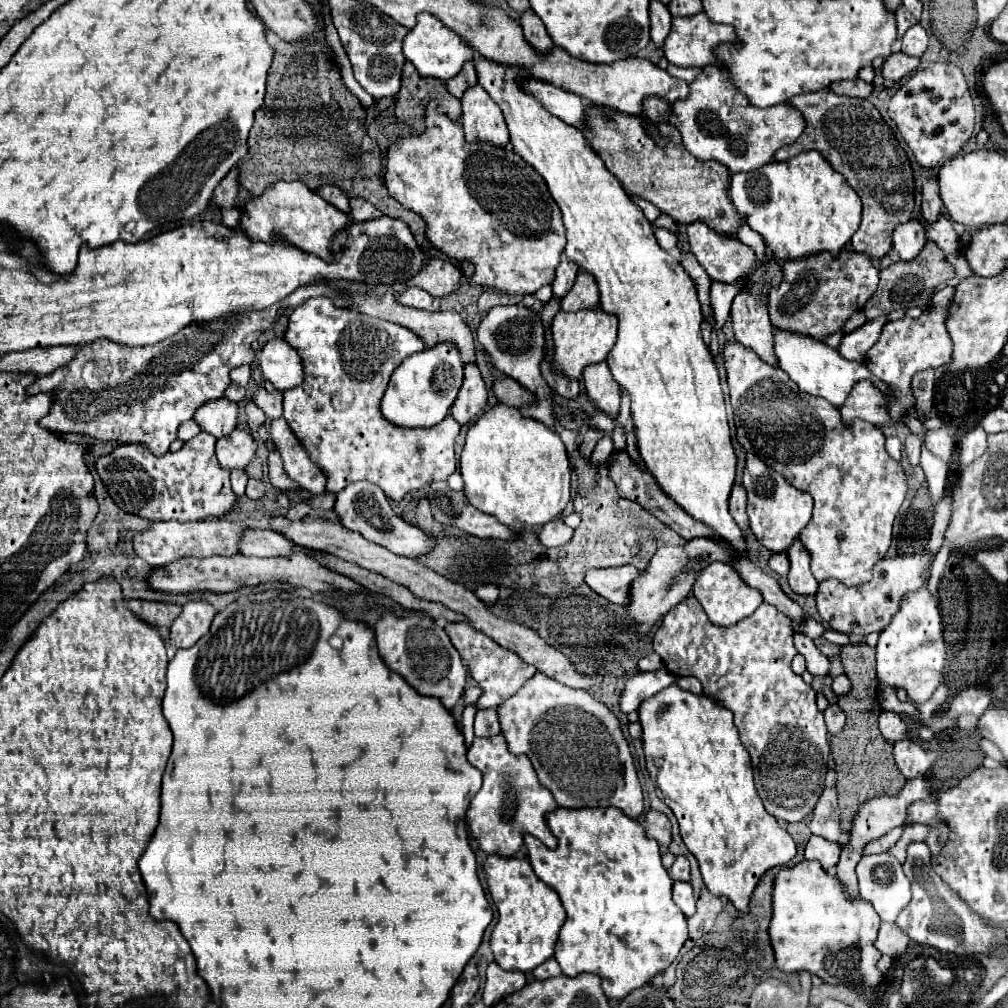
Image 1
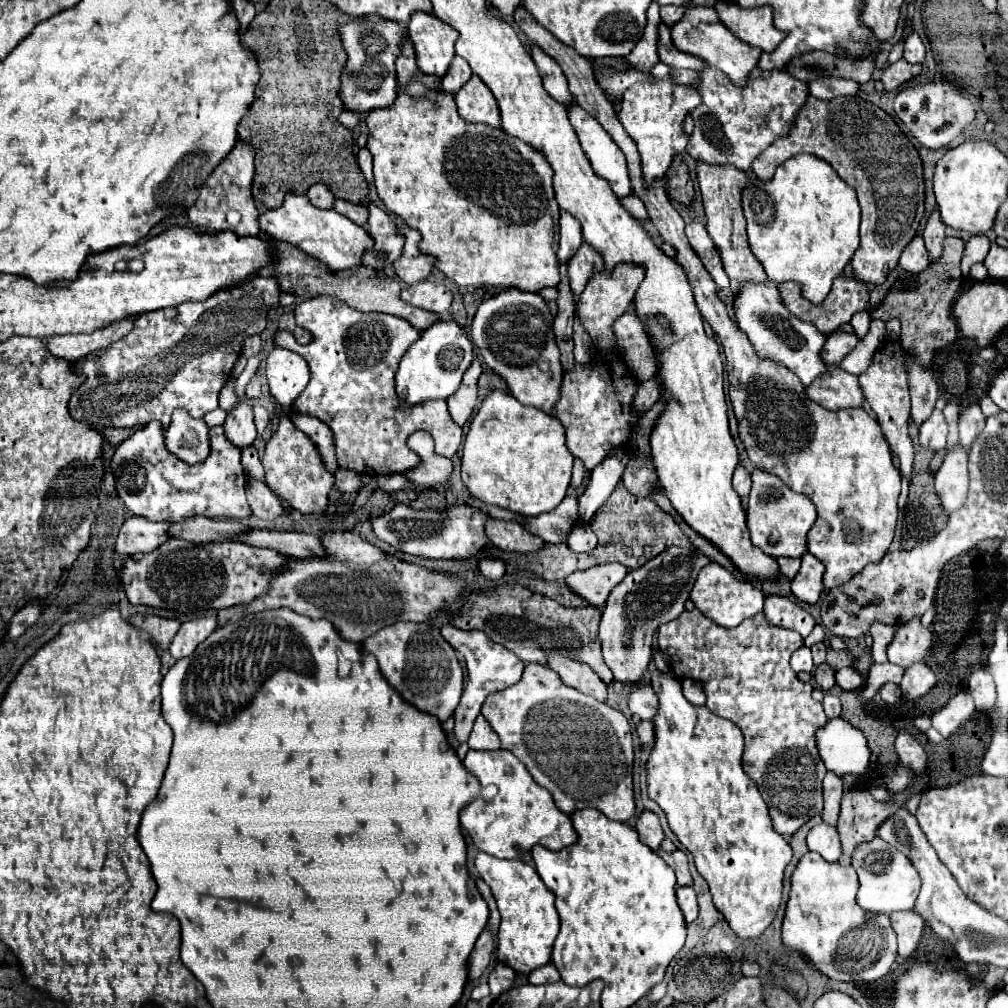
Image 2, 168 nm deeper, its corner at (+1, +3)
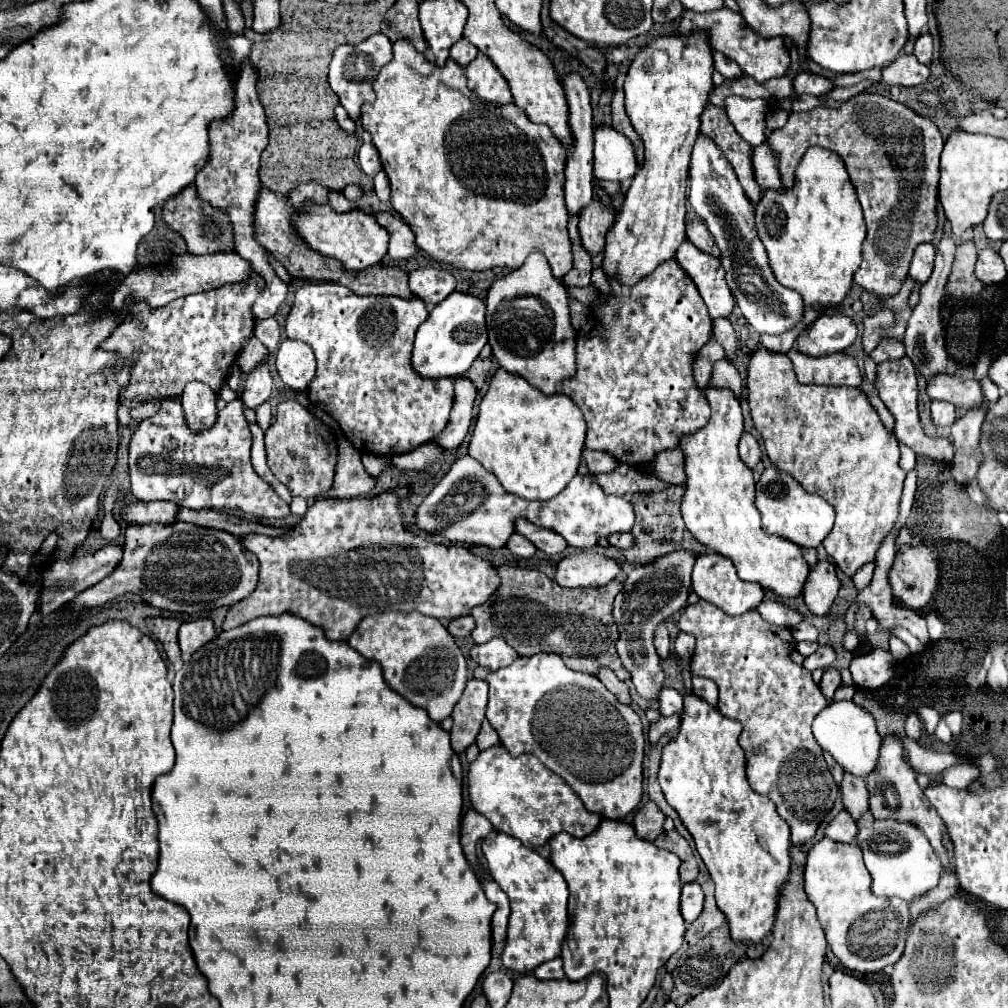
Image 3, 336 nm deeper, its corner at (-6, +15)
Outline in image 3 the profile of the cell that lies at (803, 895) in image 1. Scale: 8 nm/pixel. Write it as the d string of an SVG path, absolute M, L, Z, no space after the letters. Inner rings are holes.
M827 837L817 841L805 863L805 893L817 909L817 919L827 935L833 955L853 973L873 973L893 965L903 955L909 905L903 899L885 899L871 893L871 875L857 845L837 843Z

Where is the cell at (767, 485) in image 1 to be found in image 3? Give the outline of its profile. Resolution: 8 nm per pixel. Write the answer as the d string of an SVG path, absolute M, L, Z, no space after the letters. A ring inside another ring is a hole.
M775 465L767 467L757 483L755 507L763 517L765 533L789 539L799 547L819 547L823 539L829 535L835 519L833 507L823 497L807 493L789 473L783 473Z

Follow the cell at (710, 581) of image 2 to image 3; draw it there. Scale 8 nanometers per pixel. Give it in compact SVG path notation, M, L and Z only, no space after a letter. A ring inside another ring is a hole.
M719 553L699 555L697 557L695 567L693 567L693 591L701 599L717 605L727 615L741 615L741 613L745 613L749 609L757 609L759 603L765 597L763 587L759 583L749 583L749 581L739 579L737 573L735 573L735 565L727 557L719 555Z

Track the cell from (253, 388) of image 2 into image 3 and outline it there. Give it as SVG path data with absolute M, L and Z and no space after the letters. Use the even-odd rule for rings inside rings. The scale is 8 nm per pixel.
M251 337L251 339L243 345L243 349L241 349L239 357L237 357L237 363L239 363L243 375L249 375L249 373L255 371L263 361L267 361L267 357L269 357L267 347L265 347L257 337Z

